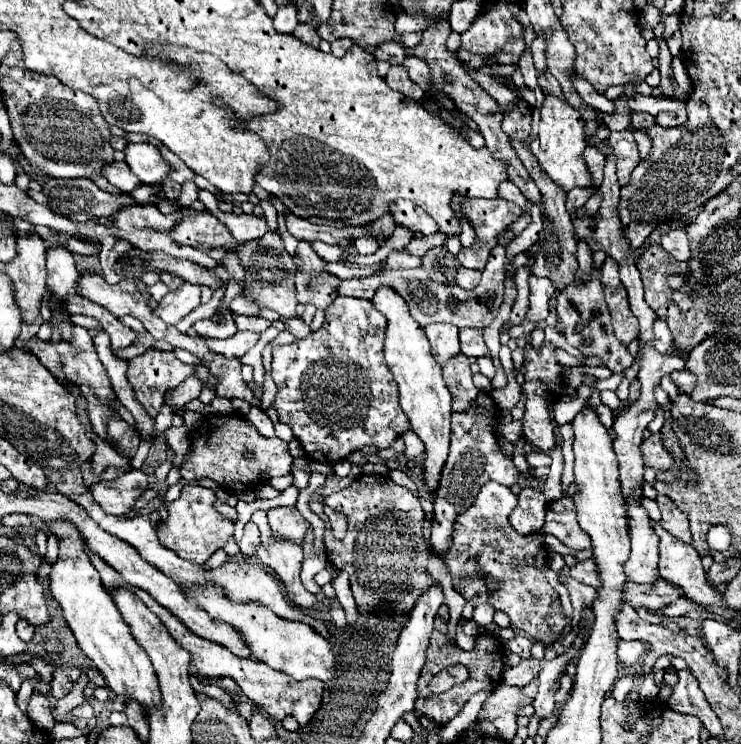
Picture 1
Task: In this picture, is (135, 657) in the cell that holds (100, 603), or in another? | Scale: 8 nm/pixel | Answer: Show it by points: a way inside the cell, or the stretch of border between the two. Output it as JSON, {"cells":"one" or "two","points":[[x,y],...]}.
{"cells":"one","points":[[115,632]]}

